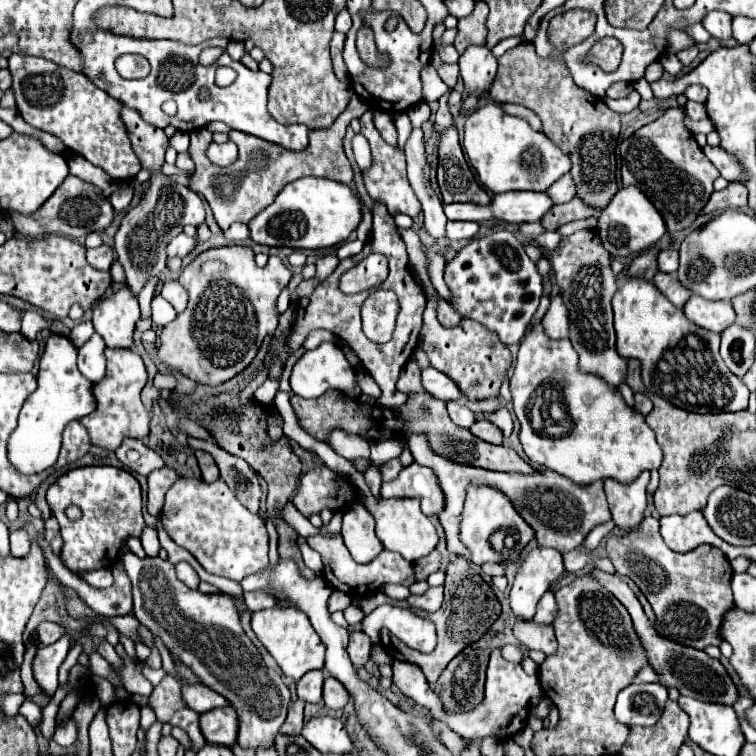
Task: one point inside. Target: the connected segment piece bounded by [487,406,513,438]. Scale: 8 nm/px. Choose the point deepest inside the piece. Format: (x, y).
(502, 418)

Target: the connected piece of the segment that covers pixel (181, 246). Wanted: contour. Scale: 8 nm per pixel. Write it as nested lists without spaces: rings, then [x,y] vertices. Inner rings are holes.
[[[179,234],[179,236],[175,236],[175,238],[169,242],[167,254],[169,254],[169,256],[185,258],[185,256],[189,256],[189,254],[195,250],[195,246],[197,246],[197,238],[189,238],[189,236],[185,236],[185,234]]]

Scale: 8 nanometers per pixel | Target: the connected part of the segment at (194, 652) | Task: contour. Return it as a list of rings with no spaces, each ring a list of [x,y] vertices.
[[[125,552],[121,556],[123,566],[133,582],[135,590],[135,604],[133,604],[133,616],[147,626],[153,636],[159,636],[161,642],[169,648],[171,658],[179,660],[185,664],[195,676],[207,684],[211,690],[217,694],[225,696],[231,706],[237,712],[239,718],[239,732],[237,732],[237,742],[245,748],[259,748],[259,746],[271,746],[275,732],[279,732],[281,724],[285,722],[287,708],[289,708],[289,688],[283,684],[283,678],[265,666],[261,654],[253,646],[253,642],[247,638],[245,630],[241,628],[239,614],[235,610],[233,600],[227,594],[201,594],[199,590],[187,588],[177,576],[175,576],[175,566],[167,560],[161,558],[139,558],[133,552]]]

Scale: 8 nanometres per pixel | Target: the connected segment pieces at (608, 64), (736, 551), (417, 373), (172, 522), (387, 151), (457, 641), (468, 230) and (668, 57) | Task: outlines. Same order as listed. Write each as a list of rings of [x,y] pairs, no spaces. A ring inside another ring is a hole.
[[[615,38],[599,40],[599,44],[595,44],[595,48],[591,50],[591,60],[595,64],[599,64],[605,72],[617,70],[619,62],[621,62],[621,44],[619,44],[619,40],[615,40]]]
[[[691,512],[685,516],[661,516],[661,536],[665,544],[675,552],[689,552],[701,544],[717,546],[729,560],[741,556],[741,552],[747,552],[715,536],[705,524],[701,512]]]
[[[409,360],[401,374],[399,374],[399,380],[397,380],[397,388],[401,392],[407,392],[407,394],[413,394],[413,392],[425,392],[423,386],[421,386],[421,370],[417,366],[415,360]]]
[[[179,478],[165,494],[161,522],[167,534],[189,550],[211,574],[241,582],[245,576],[269,566],[269,534],[265,522],[239,502],[223,480],[207,484],[201,479]]]
[[[365,112],[361,118],[361,134],[369,140],[371,150],[373,150],[373,164],[367,172],[363,172],[363,184],[367,188],[367,194],[373,198],[373,200],[381,200],[387,204],[389,208],[389,214],[409,214],[409,216],[417,216],[421,212],[421,204],[407,180],[407,164],[405,164],[405,154],[397,148],[397,146],[389,146],[378,130],[373,126],[373,116],[371,112]]]
[[[453,556],[451,562],[447,564],[445,574],[447,576],[445,576],[445,600],[443,600],[443,606],[437,612],[421,612],[423,618],[433,620],[435,626],[437,626],[439,646],[433,652],[423,654],[423,652],[411,650],[397,636],[393,636],[389,630],[381,630],[381,646],[385,648],[385,652],[391,654],[393,658],[417,664],[421,670],[425,670],[425,678],[427,678],[427,682],[431,686],[439,678],[439,672],[443,672],[443,668],[449,664],[449,660],[453,660],[467,644],[473,644],[475,640],[479,640],[479,636],[483,636],[489,630],[489,626],[501,614],[501,604],[495,598],[491,586],[487,582],[483,582],[483,578],[471,568],[471,564],[469,564],[469,560],[465,556]]]
[[[447,222],[447,238],[449,240],[471,240],[477,230],[479,230],[479,224],[477,222]]]
[[[667,52],[667,54],[663,54],[659,62],[663,64],[665,72],[667,72],[667,74],[671,74],[671,76],[677,76],[677,74],[681,72],[681,68],[683,68],[683,64],[679,62],[679,58],[677,58],[675,54],[669,54],[669,52]]]

